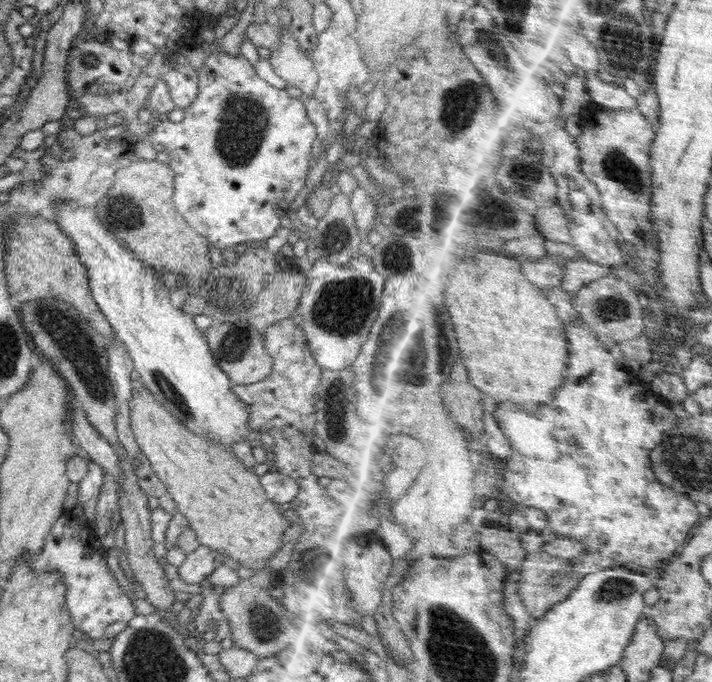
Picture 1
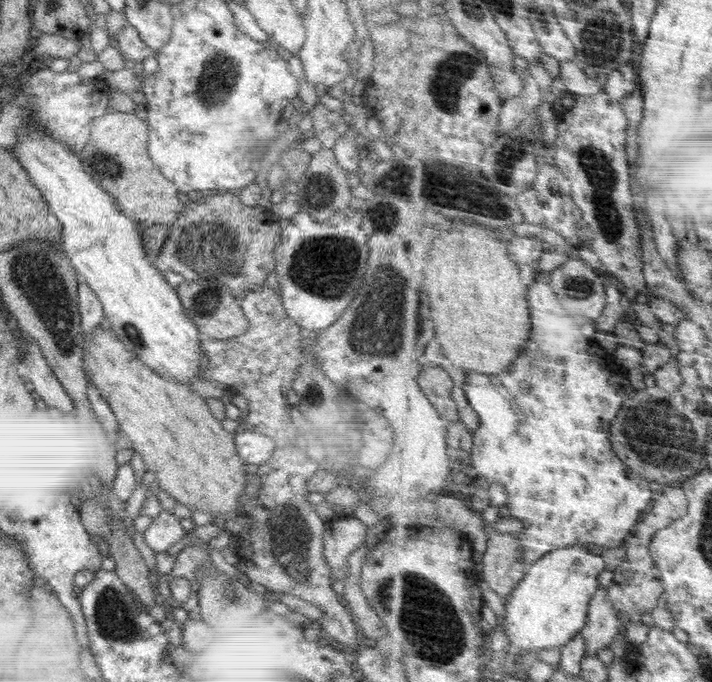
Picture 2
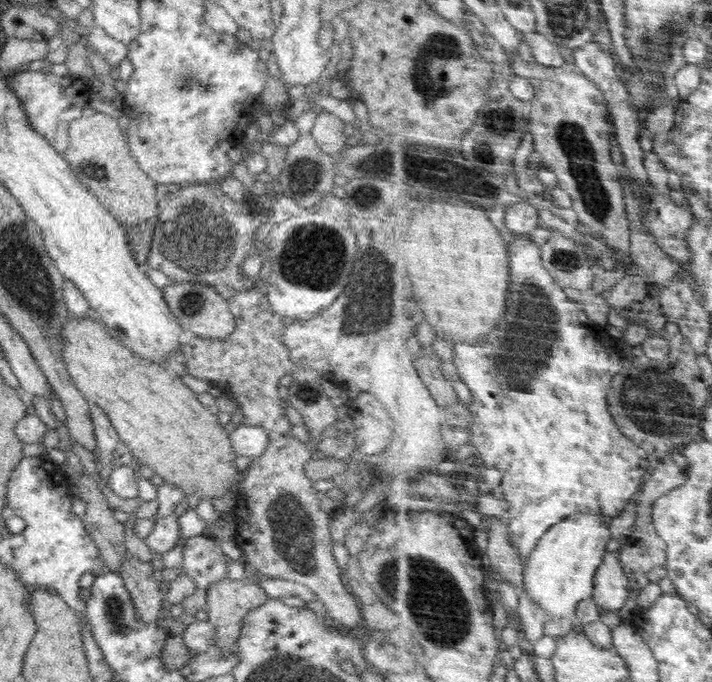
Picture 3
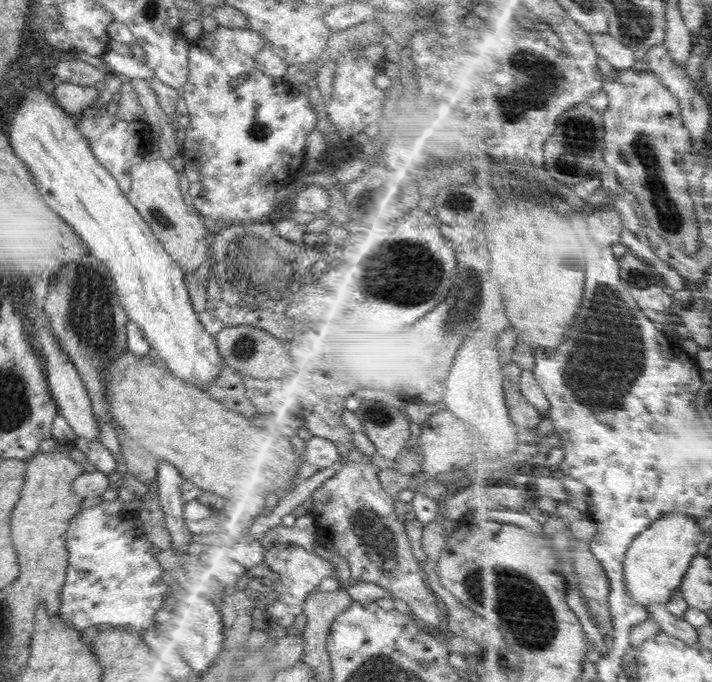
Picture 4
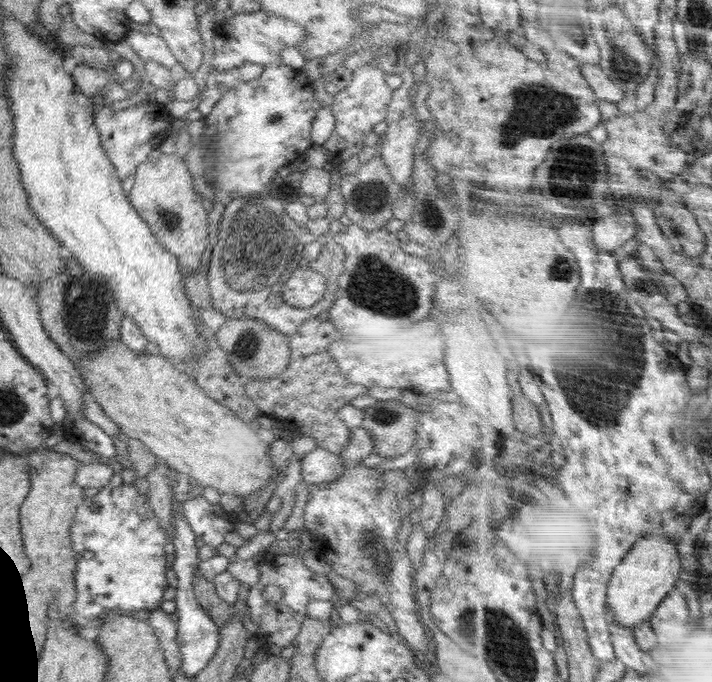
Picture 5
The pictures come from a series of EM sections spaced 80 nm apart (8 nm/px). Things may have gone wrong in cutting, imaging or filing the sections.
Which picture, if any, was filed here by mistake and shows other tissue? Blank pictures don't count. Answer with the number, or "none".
none

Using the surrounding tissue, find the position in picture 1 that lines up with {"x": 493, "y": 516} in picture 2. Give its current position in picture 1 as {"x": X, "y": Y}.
{"x": 527, "y": 543}

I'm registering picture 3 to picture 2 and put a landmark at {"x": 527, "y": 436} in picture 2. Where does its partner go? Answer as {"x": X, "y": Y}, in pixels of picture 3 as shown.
{"x": 523, "y": 411}

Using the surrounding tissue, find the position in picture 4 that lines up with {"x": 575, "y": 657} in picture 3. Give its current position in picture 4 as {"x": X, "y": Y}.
{"x": 665, "y": 662}

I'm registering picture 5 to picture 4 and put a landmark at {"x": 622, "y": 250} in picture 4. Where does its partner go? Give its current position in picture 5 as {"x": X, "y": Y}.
{"x": 623, "y": 259}

